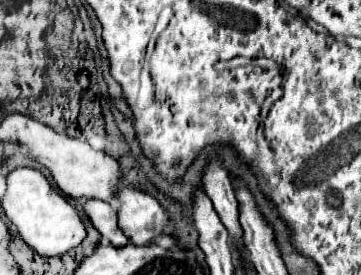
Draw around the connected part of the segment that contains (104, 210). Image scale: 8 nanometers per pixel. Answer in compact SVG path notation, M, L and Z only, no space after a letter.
M85 200L81 206L83 206L85 216L91 220L91 224L99 230L99 234L103 238L107 238L113 246L127 244L127 236L121 234L119 226L117 226L115 206L111 206L109 202L103 202L103 200Z

